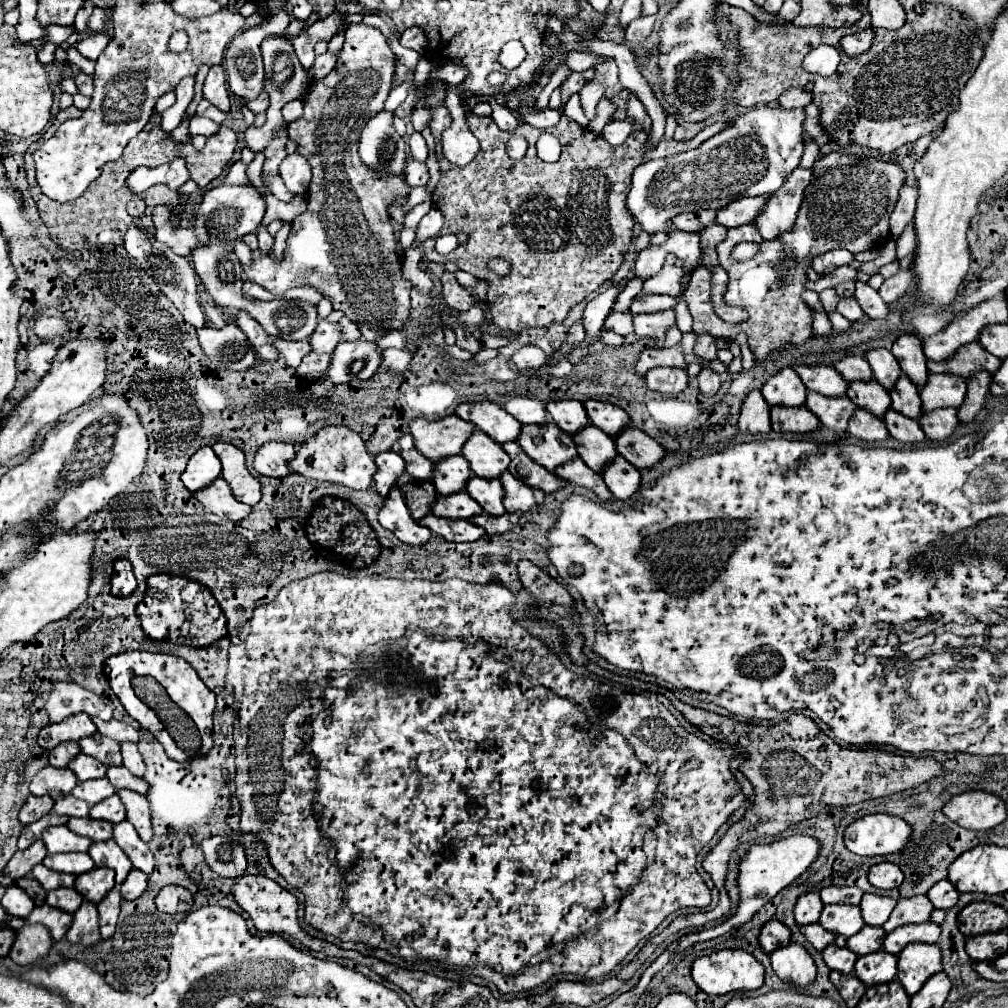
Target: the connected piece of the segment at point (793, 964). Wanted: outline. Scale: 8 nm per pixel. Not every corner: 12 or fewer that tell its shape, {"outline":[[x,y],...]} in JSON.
{"outline":[[795,942],[773,950],[773,972],[791,986],[807,986],[817,968]]}

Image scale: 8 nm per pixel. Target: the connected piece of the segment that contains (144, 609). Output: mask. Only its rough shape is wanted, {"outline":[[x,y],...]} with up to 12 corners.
{"outline":[[151,576],[137,606],[151,640],[203,648],[227,636],[211,590]]}

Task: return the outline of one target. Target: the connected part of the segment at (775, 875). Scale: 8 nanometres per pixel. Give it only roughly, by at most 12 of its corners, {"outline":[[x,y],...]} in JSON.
{"outline":[[811,836],[755,844],[739,860],[739,906],[681,948],[745,924],[819,854]]}

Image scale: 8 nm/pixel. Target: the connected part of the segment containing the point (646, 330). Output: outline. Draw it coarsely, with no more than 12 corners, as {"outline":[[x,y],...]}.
{"outline":[[675,312],[637,314],[635,332],[649,338],[665,338],[675,324]]}

